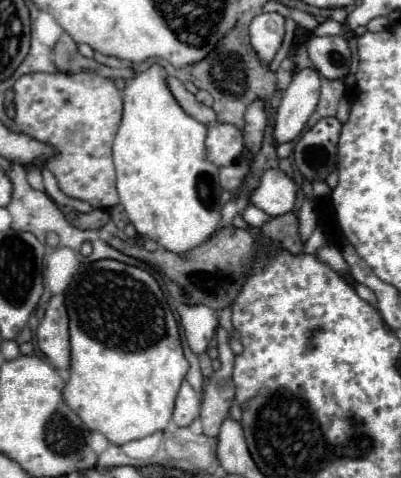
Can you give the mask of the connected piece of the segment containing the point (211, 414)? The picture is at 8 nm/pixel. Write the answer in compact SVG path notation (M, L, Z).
M224 327L216 329L218 337L218 359L222 367L212 373L208 379L208 385L204 387L204 397L202 397L202 425L204 425L204 435L216 437L218 429L228 417L228 411L234 403L234 383L232 383L232 367L234 367L234 353L228 345L228 333Z

